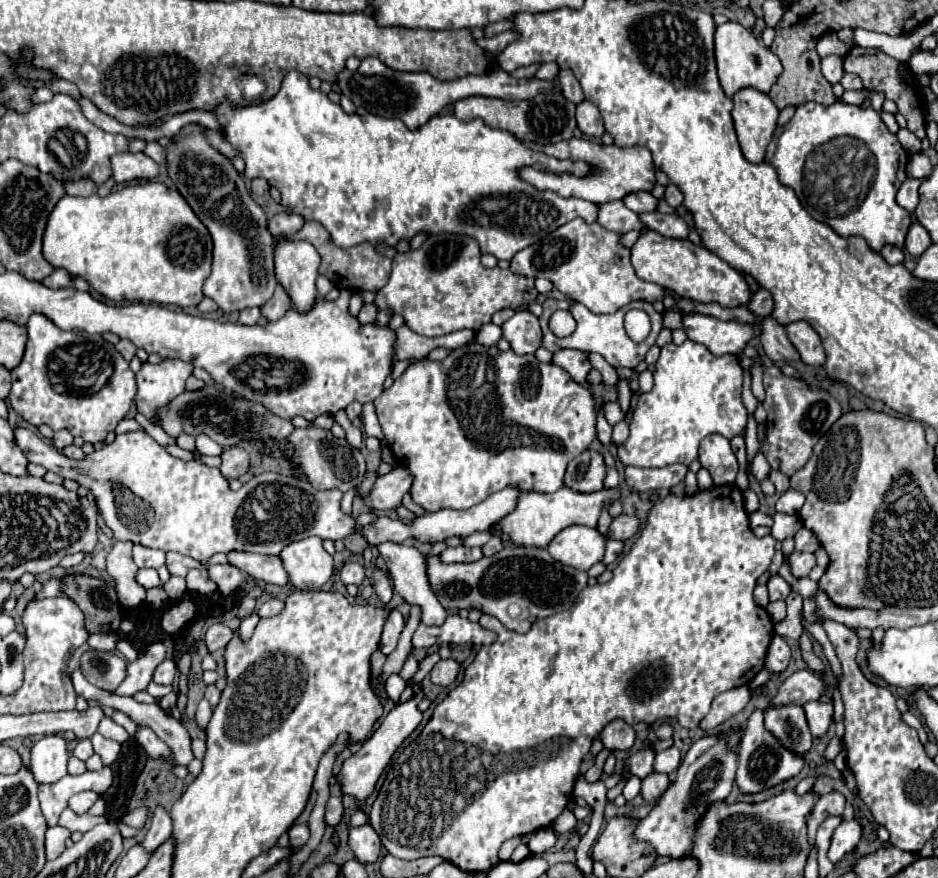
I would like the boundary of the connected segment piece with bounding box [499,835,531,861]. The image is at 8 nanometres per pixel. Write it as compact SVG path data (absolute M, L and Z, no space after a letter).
M531 835L515 837L515 839L505 841L505 843L501 845L501 849L499 849L499 861L509 861L509 857L511 857L511 853L513 853L513 849L515 849L519 843L527 843L527 841L529 841L529 837L531 837Z

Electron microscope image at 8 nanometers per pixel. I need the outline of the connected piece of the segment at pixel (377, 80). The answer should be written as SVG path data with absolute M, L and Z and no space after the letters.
M365 57L357 71L343 69L339 73L337 85L341 87L343 95L347 95L357 107L365 107L371 115L385 117L385 119L401 119L407 129L415 131L417 127L425 125L431 117L443 111L447 105L473 97L499 97L499 99L529 99L537 93L547 93L555 85L551 81L539 79L513 79L503 69L493 69L485 75L467 75L455 81L437 81L429 73L399 73L383 65L377 57Z

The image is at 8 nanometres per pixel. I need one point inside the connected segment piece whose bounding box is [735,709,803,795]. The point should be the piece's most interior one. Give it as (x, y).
(763, 762)

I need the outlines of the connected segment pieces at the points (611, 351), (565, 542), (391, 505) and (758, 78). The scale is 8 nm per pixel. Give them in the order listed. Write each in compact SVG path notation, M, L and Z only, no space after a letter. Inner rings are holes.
M545 299L545 303L543 303L543 315L539 317L539 321L541 321L541 329L543 329L543 345L545 345L551 353L561 351L561 349L595 351L595 353L603 355L605 361L607 361L611 367L631 367L631 369L633 369L633 367L637 367L637 363L641 363L641 361L645 359L649 347L655 343L657 333L659 333L661 327L663 327L663 315L657 313L657 311L653 309L653 305L643 303L643 301L635 301L635 303L631 303L629 307L643 309L643 311L651 317L651 323L653 323L651 337L645 339L645 341L641 341L641 343L635 343L635 341L631 341L631 339L627 337L625 327L623 327L623 317L625 317L623 311L617 311L617 313L611 313L611 315L595 315L595 313L591 313L591 311L589 311L585 305L581 305L581 303L571 303L571 301L565 301L565 299L561 299L561 301L557 301L557 299ZM557 309L569 309L569 311L573 313L575 321L577 321L577 329L575 329L575 333L573 333L571 337L567 337L567 339L557 339L557 337L551 333L551 329L547 327L549 315L551 315L553 311L557 311Z
M571 525L557 533L547 549L555 561L587 571L595 563L603 561L605 537L593 527Z
M397 467L387 475L377 477L369 495L363 497L363 503L371 511L393 511L401 505L401 499L411 489L411 483L413 483L413 477L409 469Z
M729 21L729 23L717 27L717 31L715 31L715 59L717 59L719 81L721 81L721 87L727 97L733 97L737 91L741 91L745 87L757 89L761 93L769 93L771 85L777 81L777 77L783 71L779 57L769 47L759 43L751 35L749 29L745 29L743 25L739 25L735 21Z

